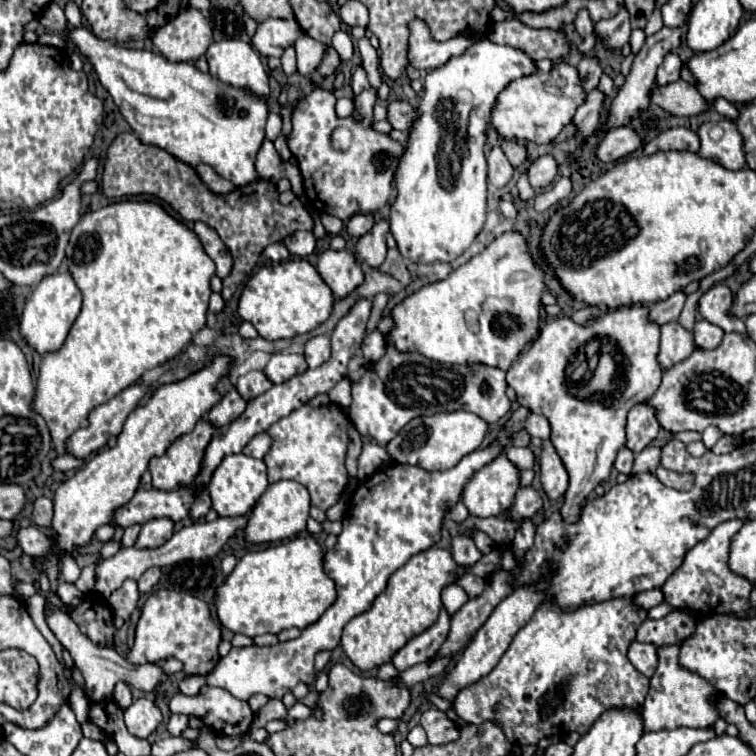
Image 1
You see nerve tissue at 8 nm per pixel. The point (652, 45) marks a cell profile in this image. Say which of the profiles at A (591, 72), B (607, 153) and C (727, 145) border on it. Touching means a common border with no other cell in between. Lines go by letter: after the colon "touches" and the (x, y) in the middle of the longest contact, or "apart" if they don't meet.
A: apart
B: touches (616, 127)
C: apart

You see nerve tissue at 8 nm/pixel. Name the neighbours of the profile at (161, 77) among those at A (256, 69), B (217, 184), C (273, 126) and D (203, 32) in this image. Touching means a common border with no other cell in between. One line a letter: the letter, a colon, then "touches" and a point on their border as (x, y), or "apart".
A: touches (236, 87)
B: touches (217, 173)
C: touches (265, 125)
D: touches (169, 59)

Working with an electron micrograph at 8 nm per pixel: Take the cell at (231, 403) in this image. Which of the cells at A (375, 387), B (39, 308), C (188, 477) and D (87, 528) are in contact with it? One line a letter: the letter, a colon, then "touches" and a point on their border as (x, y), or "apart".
A: apart
B: apart
C: touches (210, 423)
D: touches (212, 406)

